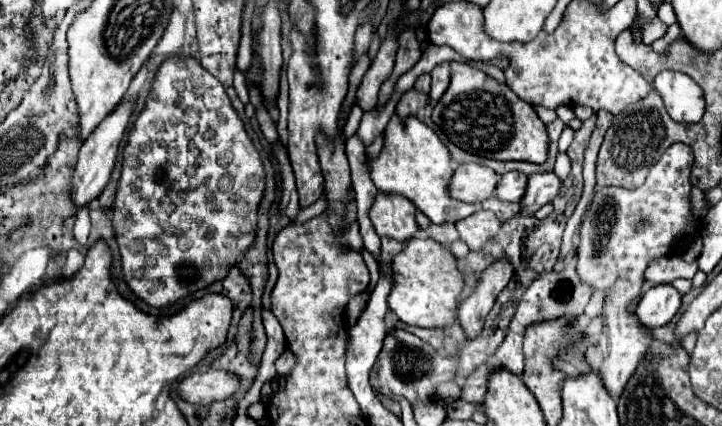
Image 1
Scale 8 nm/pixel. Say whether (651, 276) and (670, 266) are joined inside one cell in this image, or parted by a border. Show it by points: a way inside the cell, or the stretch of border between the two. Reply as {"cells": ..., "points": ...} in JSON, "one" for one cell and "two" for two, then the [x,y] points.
{"cells":"one","points":[[662,276]]}

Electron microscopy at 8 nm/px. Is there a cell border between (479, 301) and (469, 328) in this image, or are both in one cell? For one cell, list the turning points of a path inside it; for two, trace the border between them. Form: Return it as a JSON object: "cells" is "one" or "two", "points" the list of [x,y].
{"cells":"one","points":[[474,315]]}

